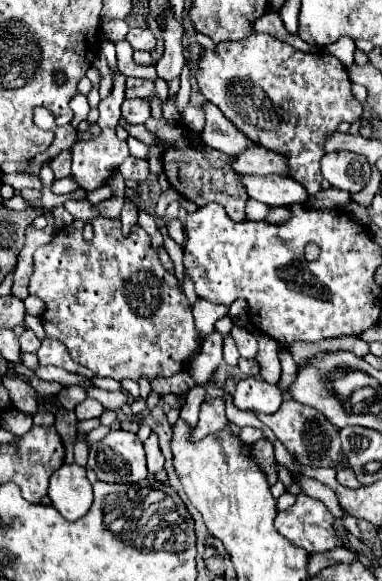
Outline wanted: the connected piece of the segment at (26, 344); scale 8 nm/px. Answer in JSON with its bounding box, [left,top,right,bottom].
[20,330,40,352]

